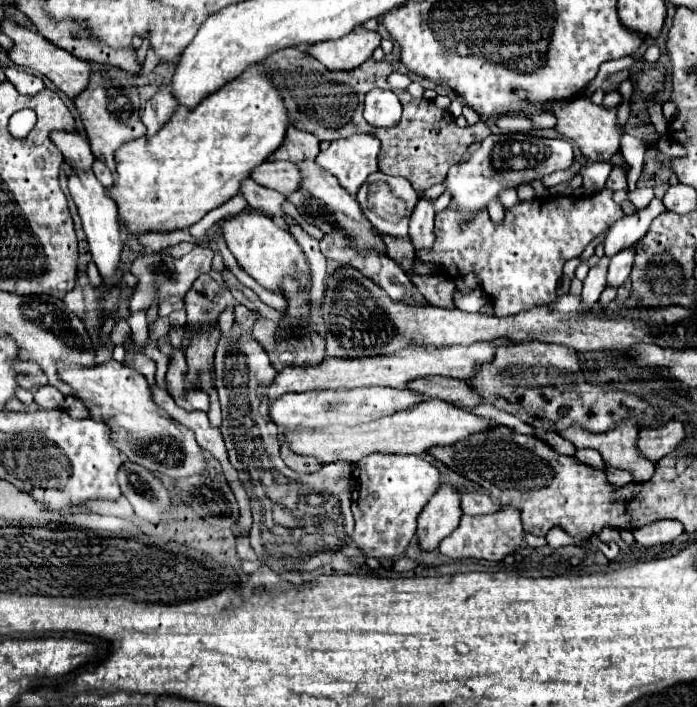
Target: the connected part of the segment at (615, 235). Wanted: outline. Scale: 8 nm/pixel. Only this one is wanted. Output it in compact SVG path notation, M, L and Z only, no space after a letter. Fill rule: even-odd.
M653 199L649 203L649 207L639 209L635 215L623 217L617 223L613 223L609 229L609 235L605 239L605 255L613 257L621 249L627 249L627 247L635 245L639 239L643 239L651 221L657 215L661 215L663 211L665 211L665 205L659 199Z

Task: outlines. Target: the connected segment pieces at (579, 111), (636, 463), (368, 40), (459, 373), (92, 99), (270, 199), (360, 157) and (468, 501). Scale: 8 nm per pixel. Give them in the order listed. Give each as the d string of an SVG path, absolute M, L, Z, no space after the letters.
M579 97L567 103L551 103L547 105L547 111L557 117L555 131L561 133L567 139L573 139L581 153L589 157L591 161L609 161L615 153L619 153L619 143L623 137L623 131L617 129L617 109L605 109L601 105L591 103L589 97Z
M627 419L623 427L613 427L603 435L591 435L591 431L583 431L583 427L567 427L561 431L561 437L571 441L577 449L599 451L607 465L629 471L634 481L641 483L651 479L656 464L643 459L637 451L637 433L639 427Z
M363 27L343 35L335 41L315 43L307 49L311 57L323 63L329 71L351 71L367 61L373 51L379 47L381 35L375 31L367 31Z
M509 339L497 341L479 341L471 345L453 345L441 349L423 349L423 347L405 347L403 351L395 351L391 355L377 355L377 357L359 357L359 359L339 359L325 355L319 365L313 367L285 367L277 373L269 387L259 387L259 395L269 397L271 401L279 399L285 393L303 393L313 389L337 389L337 387L391 387L391 389L405 389L409 381L419 377L453 377L453 379L469 379L475 373L475 365L491 363L497 345L509 343Z
M93 63L91 81L87 89L73 99L73 103L83 121L95 159L103 161L115 173L115 161L113 161L115 149L119 149L127 141L133 141L145 135L145 127L139 119L139 93L137 93L135 83L127 77L127 71L115 65Z
M251 177L243 181L243 187L241 187L241 195L247 199L247 203L255 209L255 211L261 211L261 213L267 213L271 215L275 221L279 223L285 223L283 221L283 203L285 203L285 195L273 191L273 189L267 189L267 187L261 187L257 185Z
M351 135L333 141L317 155L317 163L339 179L339 185L355 195L365 179L377 171L379 139L375 135Z
M463 493L461 495L461 509L463 509L463 513L469 513L469 515L493 513L493 501L489 499L489 495Z

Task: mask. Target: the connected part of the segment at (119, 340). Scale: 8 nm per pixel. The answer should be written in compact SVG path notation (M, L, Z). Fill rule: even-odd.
M119 319L111 332L111 342L113 345L122 345L131 334L131 329L124 319Z

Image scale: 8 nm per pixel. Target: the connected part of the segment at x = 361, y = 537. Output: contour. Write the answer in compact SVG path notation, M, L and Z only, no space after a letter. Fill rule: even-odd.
M373 453L353 465L355 473L355 531L353 543L365 557L399 557L415 535L417 515L439 487L439 471L417 455Z

